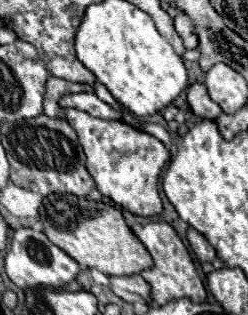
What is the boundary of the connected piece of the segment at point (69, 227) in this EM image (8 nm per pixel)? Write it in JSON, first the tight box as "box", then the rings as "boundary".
{"box":[41,195,153,275],"boundary":[[[49,195],[41,207],[43,231],[51,243],[61,247],[79,265],[99,269],[105,275],[139,275],[153,267],[153,257],[147,247],[125,223],[121,209],[105,201],[81,199],[75,195]]]}

